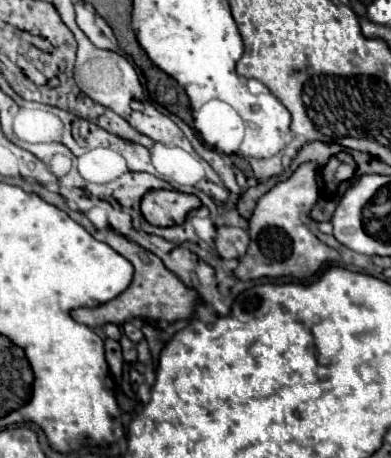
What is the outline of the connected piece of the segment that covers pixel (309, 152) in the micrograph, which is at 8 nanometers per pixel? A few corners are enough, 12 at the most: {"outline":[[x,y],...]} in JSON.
{"outline":[[323,142],[305,144],[295,156],[291,170],[305,162],[325,166],[341,148]]}

